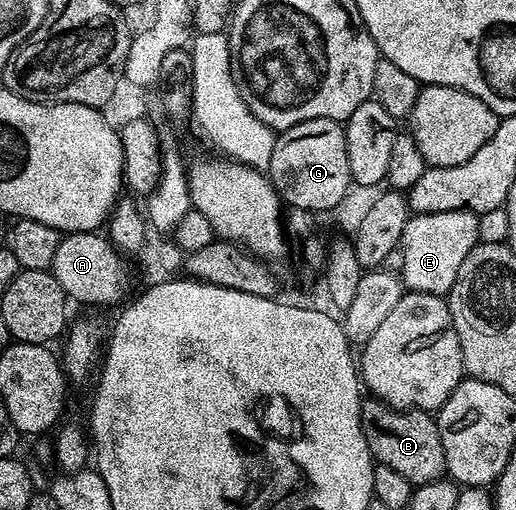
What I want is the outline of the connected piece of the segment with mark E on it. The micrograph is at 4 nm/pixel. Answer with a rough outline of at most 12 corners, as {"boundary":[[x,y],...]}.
{"boundary":[[412,215],[401,279],[413,292],[450,292],[478,243],[479,217]]}

